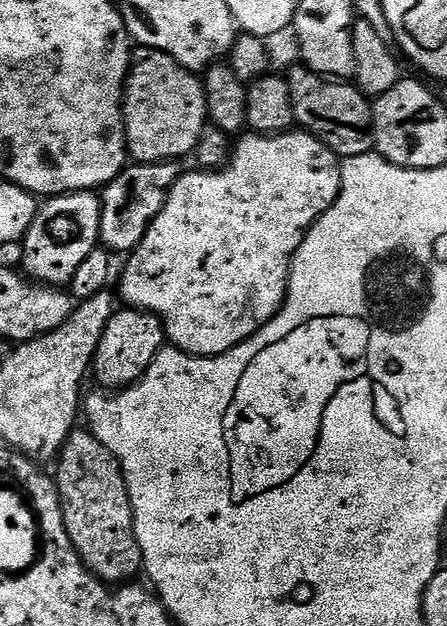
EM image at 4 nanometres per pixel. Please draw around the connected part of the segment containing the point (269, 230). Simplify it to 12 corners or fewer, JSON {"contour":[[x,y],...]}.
{"contour":[[303,129],[185,170],[120,295],[211,357],[280,311],[340,195]]}

